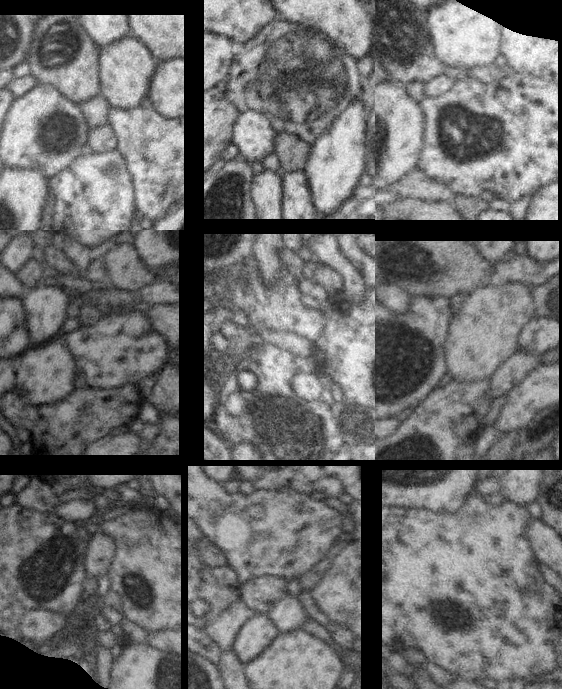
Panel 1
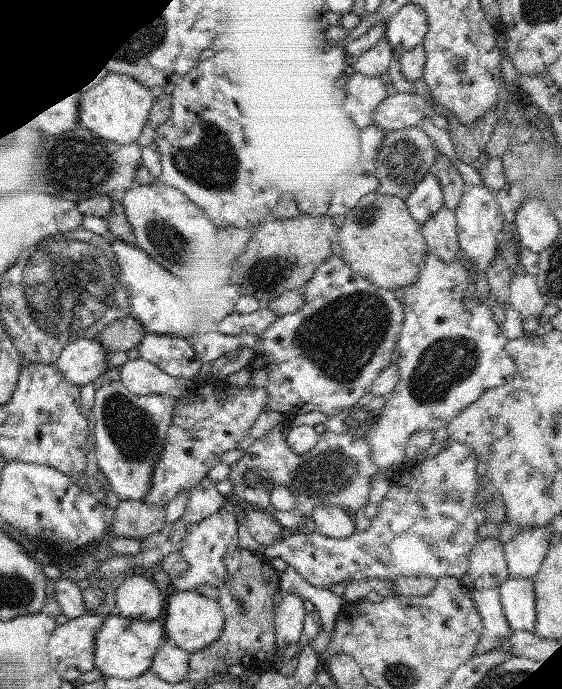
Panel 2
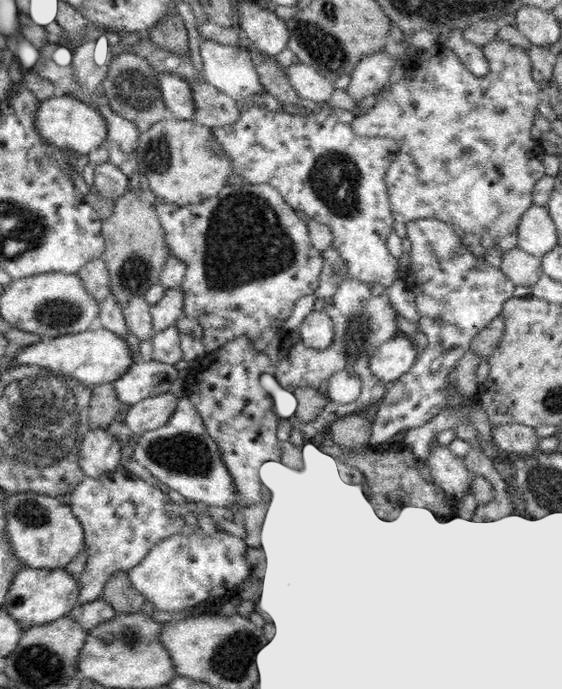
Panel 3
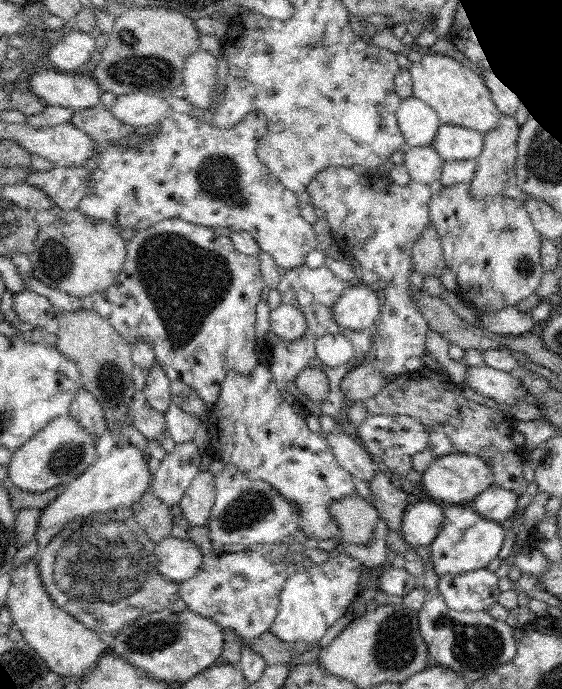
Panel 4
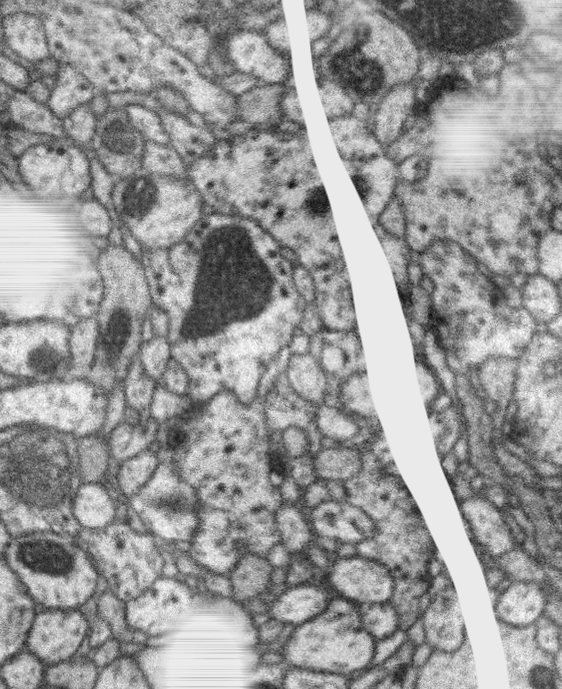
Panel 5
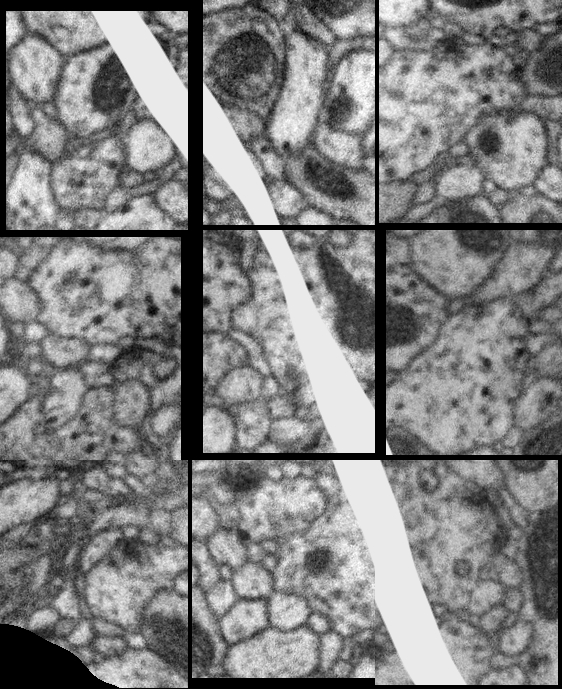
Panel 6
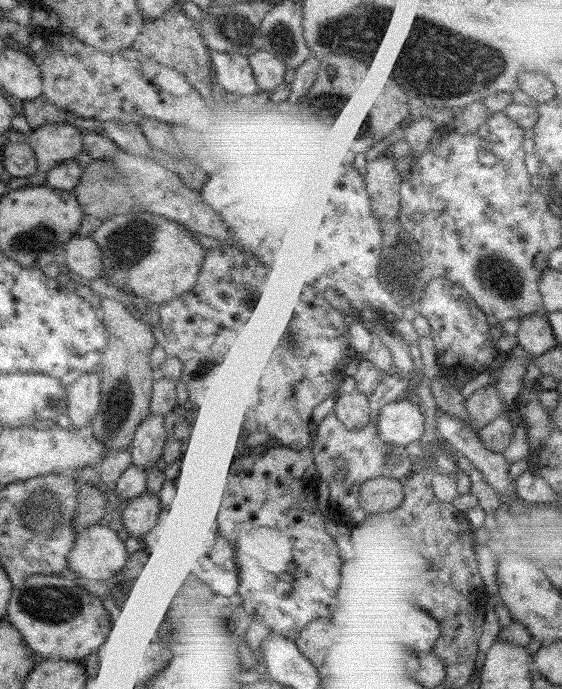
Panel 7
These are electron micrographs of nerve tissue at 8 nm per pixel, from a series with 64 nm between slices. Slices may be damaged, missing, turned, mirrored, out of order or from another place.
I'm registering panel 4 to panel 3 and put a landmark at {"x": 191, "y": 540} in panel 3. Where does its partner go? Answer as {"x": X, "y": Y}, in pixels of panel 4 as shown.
{"x": 304, "y": 570}

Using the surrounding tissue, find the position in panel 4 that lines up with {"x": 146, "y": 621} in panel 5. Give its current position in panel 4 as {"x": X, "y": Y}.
{"x": 298, "y": 631}

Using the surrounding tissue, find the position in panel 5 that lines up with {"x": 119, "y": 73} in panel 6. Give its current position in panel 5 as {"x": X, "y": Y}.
{"x": 32, "y": 554}

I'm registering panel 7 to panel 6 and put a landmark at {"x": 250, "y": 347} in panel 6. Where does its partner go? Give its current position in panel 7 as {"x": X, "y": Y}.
{"x": 320, "y": 416}

